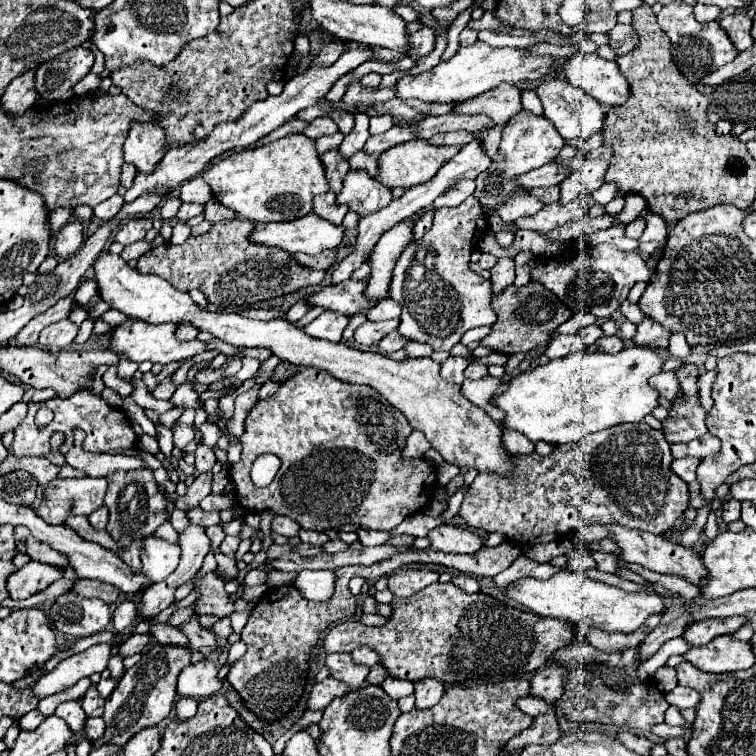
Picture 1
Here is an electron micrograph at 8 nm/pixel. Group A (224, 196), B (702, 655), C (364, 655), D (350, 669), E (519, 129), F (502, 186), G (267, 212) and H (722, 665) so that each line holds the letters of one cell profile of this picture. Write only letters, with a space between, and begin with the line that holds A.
A G
B H
C
D
E F

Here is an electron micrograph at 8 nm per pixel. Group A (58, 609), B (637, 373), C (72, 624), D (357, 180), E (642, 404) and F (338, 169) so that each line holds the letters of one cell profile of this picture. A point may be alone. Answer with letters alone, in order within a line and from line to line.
A C
B E
D
F

